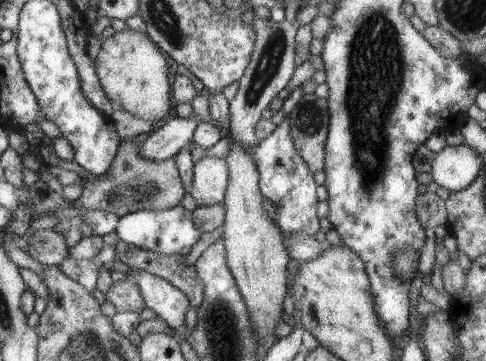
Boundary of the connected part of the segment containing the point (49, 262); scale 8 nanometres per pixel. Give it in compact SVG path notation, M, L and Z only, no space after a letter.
M54 230L36 231L30 239L29 255L40 261L46 267L57 266L69 255L69 249L64 241L64 236Z

